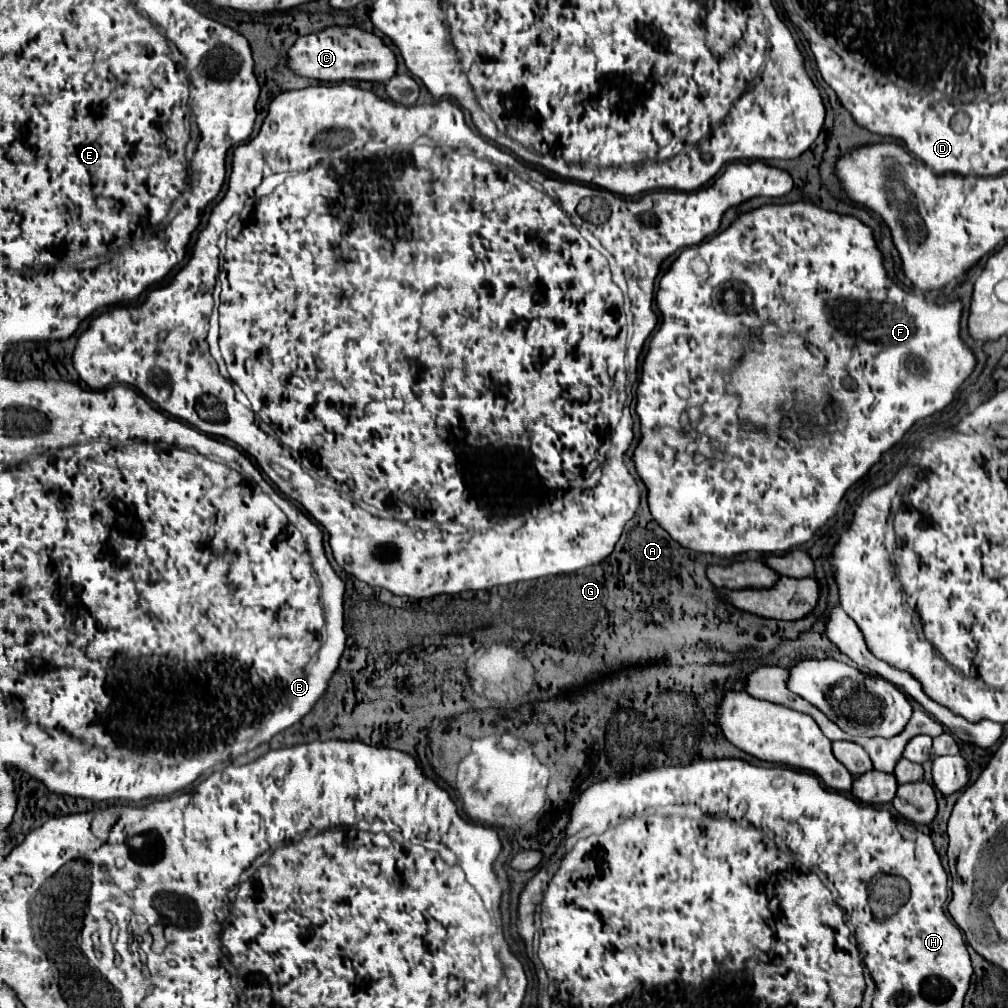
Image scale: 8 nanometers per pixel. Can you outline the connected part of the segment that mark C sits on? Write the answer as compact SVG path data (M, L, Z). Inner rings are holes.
M330 26L318 34L308 34L296 40L288 52L290 68L306 78L324 82L340 80L366 80L366 82L388 82L396 76L398 60L396 54L382 42L380 36L364 32L356 26Z

